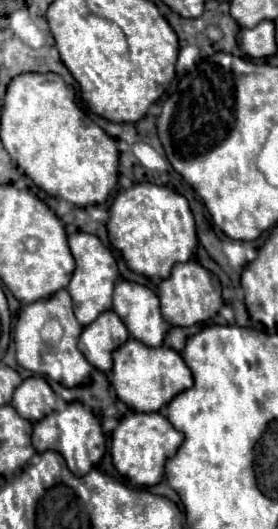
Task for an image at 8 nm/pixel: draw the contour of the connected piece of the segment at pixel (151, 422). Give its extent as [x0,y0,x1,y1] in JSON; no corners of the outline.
[112,411,184,487]

